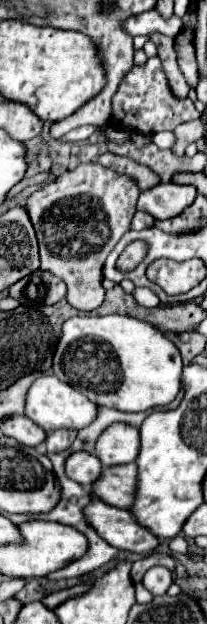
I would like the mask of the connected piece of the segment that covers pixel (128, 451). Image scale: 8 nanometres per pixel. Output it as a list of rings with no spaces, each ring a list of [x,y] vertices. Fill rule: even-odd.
[[[113,424],[97,440],[95,454],[103,466],[135,462],[141,450],[139,430],[129,424]]]

